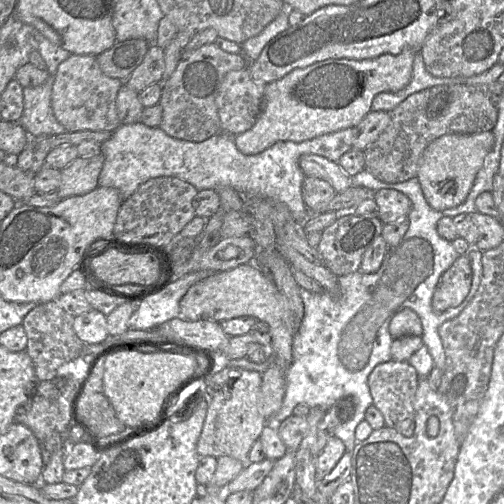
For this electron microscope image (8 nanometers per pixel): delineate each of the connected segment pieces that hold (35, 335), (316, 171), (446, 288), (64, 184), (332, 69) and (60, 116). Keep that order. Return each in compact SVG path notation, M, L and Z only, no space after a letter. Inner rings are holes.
M56 300L37 305L24 317L21 325L27 336L25 351L32 359L36 377L40 382L54 379L62 365L85 355L87 345L73 329L74 318L65 312Z
M304 154L299 158L298 163L305 176L327 181L336 193L342 193L352 186L350 176L341 169L340 165L323 156Z
M467 254L459 255L447 269L439 281L439 287L444 292L447 309L457 307L467 296L472 283L471 262Z
M102 154L93 157L77 157L61 170L61 184L57 193L61 199L85 195L98 187L98 178L102 171Z
M405 49L397 55L382 54L355 60L327 59L304 68L296 68L265 86L262 110L255 124L233 136L237 149L245 155L259 154L278 141L302 142L317 136L356 126L371 110L373 98L381 92L398 92L411 80L412 66L418 50Z
M71 54L58 66L52 87L53 114L67 132L108 131L120 125L116 97L123 81L106 76L99 68L96 56Z

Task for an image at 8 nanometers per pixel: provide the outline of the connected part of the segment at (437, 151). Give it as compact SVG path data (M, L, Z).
M493 131L477 134L445 134L431 141L424 149L416 177L427 203L435 210L453 208L463 203L482 167L485 156L494 145Z

